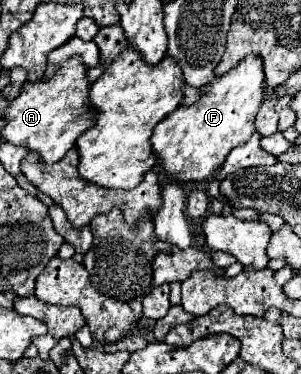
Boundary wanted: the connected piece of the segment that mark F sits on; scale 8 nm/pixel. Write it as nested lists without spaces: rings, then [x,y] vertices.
[[[258,55],[244,57],[232,71],[200,87],[200,99],[190,107],[178,107],[158,123],[152,133],[152,145],[166,175],[174,181],[204,181],[222,163],[228,153],[246,143],[256,131],[254,117],[264,101],[264,65]]]

